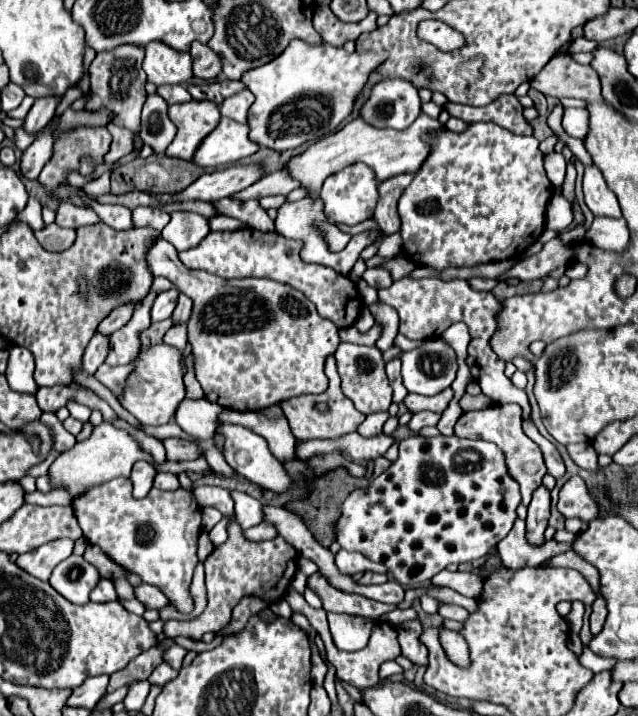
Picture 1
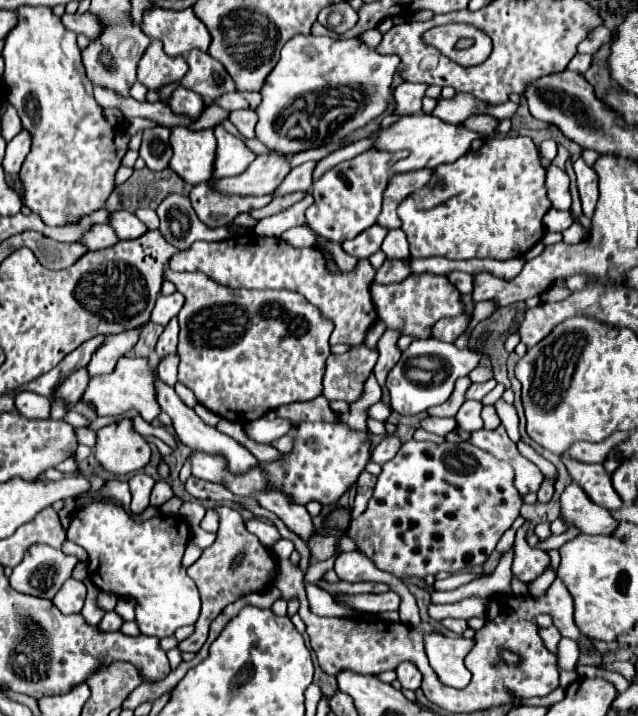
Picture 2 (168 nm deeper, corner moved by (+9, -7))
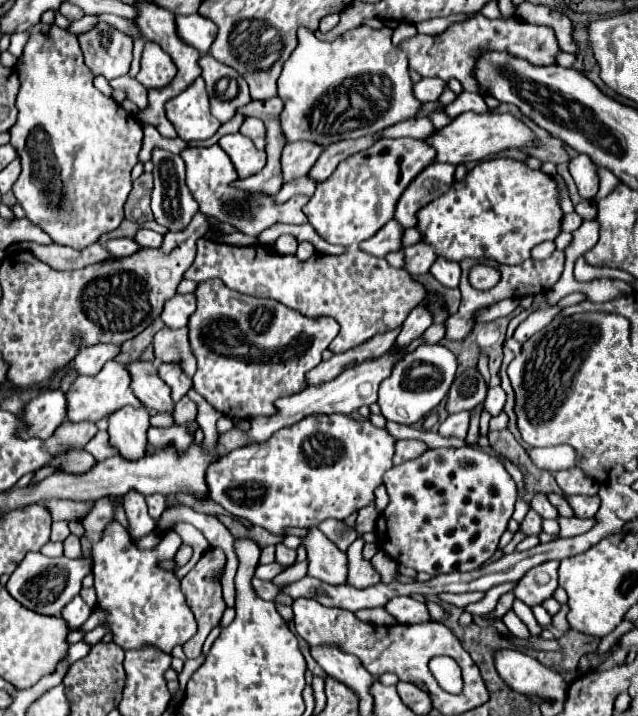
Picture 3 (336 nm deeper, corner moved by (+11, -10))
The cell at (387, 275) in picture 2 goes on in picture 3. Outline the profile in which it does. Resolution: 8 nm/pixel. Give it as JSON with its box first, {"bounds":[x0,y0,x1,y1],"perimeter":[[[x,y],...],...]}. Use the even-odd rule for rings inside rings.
{"bounds":[404,242,438,276],"perimeter":[[[426,242],[412,244],[404,252],[406,252],[406,272],[412,276],[426,274],[434,264],[434,260],[438,258],[438,254],[434,252],[434,246]]]}

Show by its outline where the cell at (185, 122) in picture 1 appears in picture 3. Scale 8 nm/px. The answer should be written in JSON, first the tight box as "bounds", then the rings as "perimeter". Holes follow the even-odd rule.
{"bounds":[182,144,308,238],"perimeter":[[[218,144],[210,146],[210,148],[186,148],[182,152],[182,158],[186,162],[188,188],[194,196],[194,200],[200,204],[202,214],[212,216],[224,224],[230,224],[238,232],[254,236],[254,238],[258,238],[260,232],[274,226],[276,222],[282,222],[282,224],[306,224],[308,222],[308,218],[302,212],[302,206],[308,202],[308,196],[304,196],[304,194],[298,194],[298,196],[286,200],[284,204],[276,204],[274,196],[268,196],[262,192],[256,192],[252,196],[244,190],[234,188],[232,182],[238,180],[238,174],[234,170],[232,160]]]}

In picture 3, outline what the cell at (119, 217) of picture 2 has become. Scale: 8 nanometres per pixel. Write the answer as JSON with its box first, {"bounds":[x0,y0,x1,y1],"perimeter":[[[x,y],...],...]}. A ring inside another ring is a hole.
{"bounds":[136,230,164,248],"perimeter":[[[140,230],[136,234],[136,242],[144,248],[160,248],[162,240],[164,240],[164,236],[158,232],[152,232],[152,230]]]}

